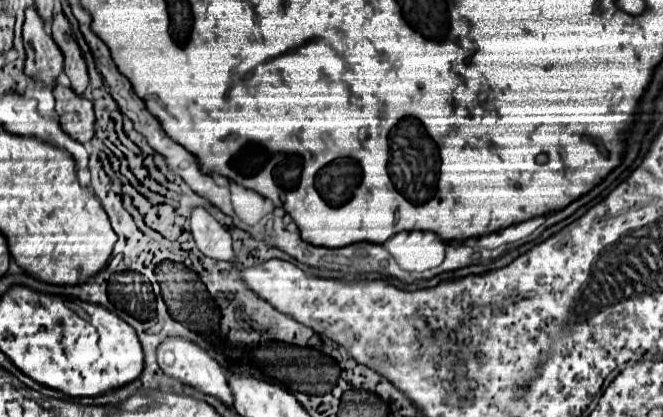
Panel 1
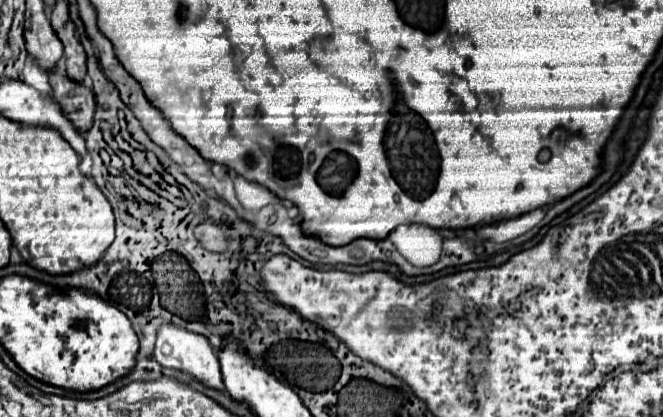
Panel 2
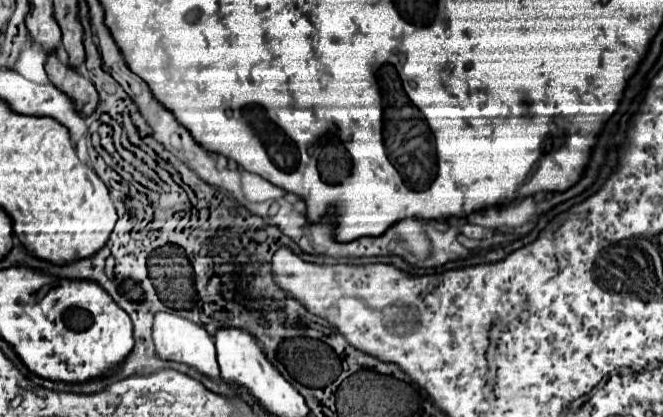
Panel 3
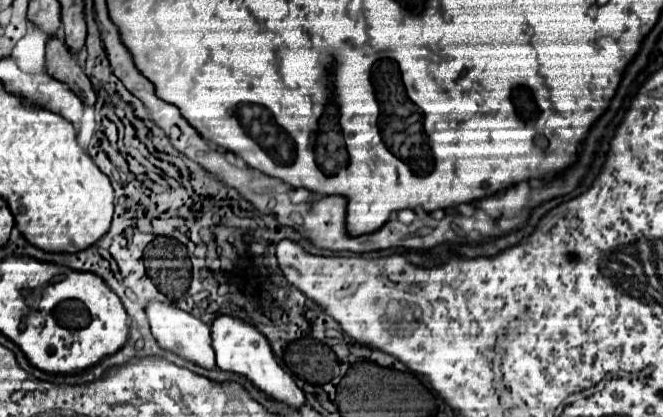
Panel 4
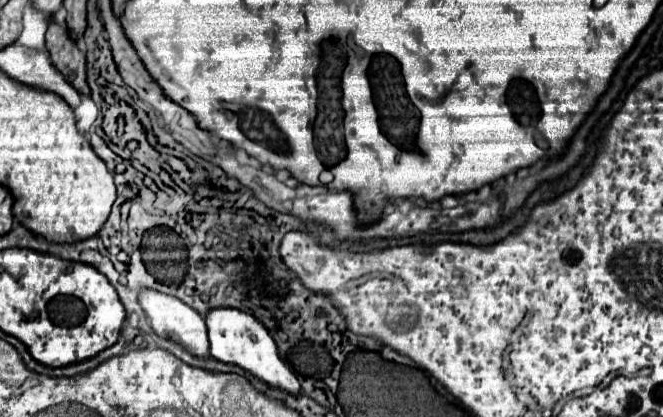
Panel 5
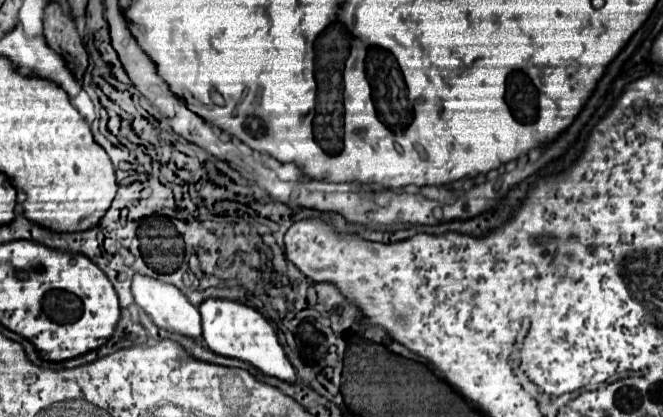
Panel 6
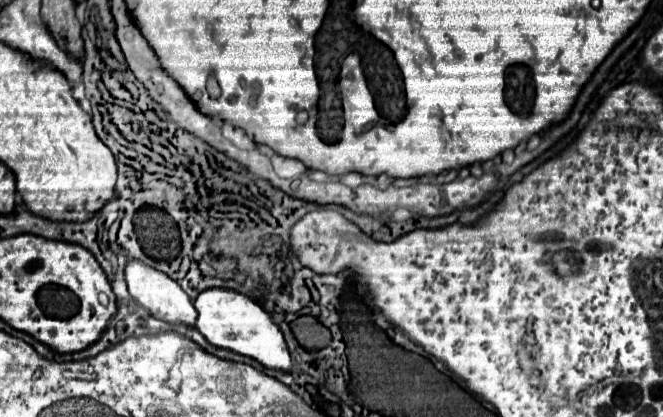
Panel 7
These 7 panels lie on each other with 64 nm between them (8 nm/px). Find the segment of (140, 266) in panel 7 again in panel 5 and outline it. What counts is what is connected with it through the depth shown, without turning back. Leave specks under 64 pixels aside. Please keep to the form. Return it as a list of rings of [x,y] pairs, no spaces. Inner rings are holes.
[[[142,288],[138,292],[138,302],[140,302],[142,310],[146,312],[146,316],[150,318],[150,326],[158,336],[172,338],[174,342],[180,342],[188,352],[192,352],[196,356],[210,356],[208,340],[206,340],[206,324],[204,324],[204,318],[194,308],[190,308],[186,302],[182,302],[176,296],[158,292],[154,288]]]

